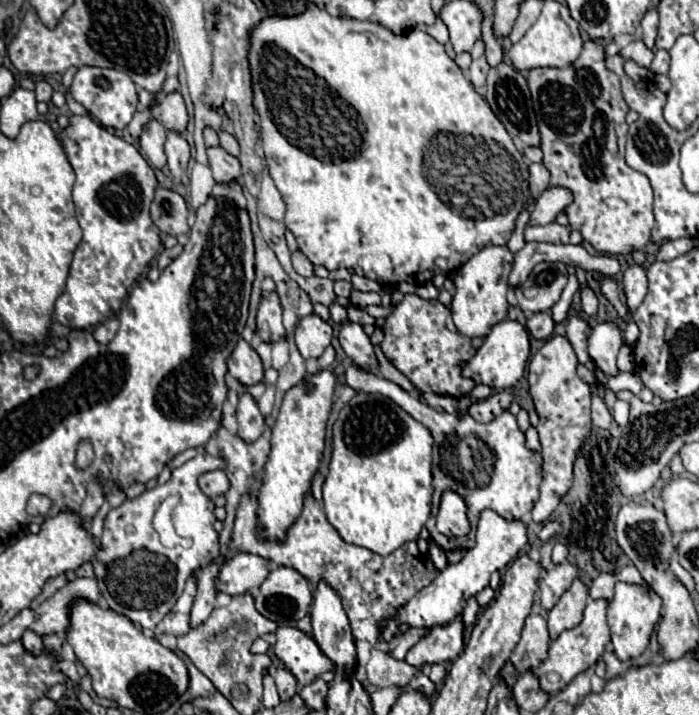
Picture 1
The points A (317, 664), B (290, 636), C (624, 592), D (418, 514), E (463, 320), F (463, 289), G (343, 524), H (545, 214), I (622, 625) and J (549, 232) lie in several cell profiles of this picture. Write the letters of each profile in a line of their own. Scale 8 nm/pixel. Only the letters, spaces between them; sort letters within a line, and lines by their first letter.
A B
C I
D G
E F
H
J

